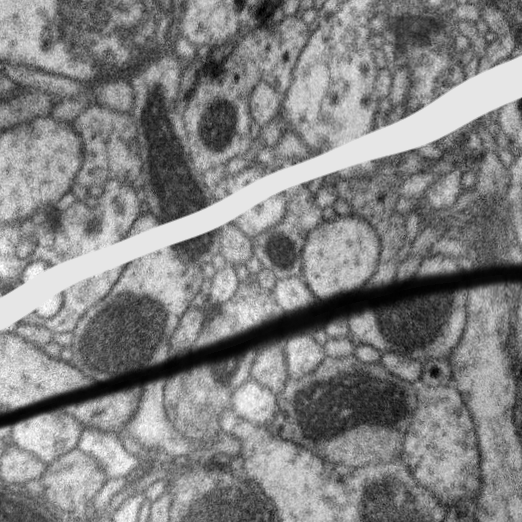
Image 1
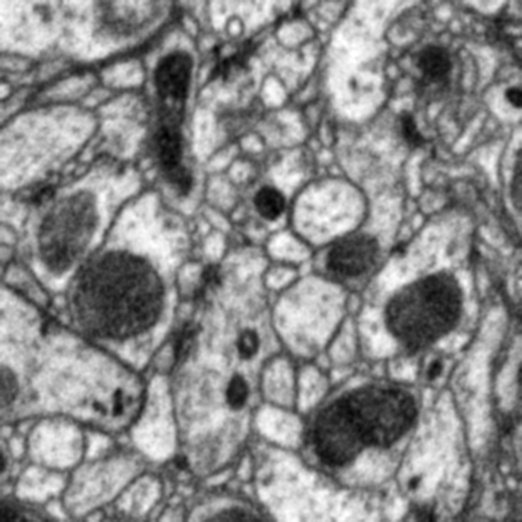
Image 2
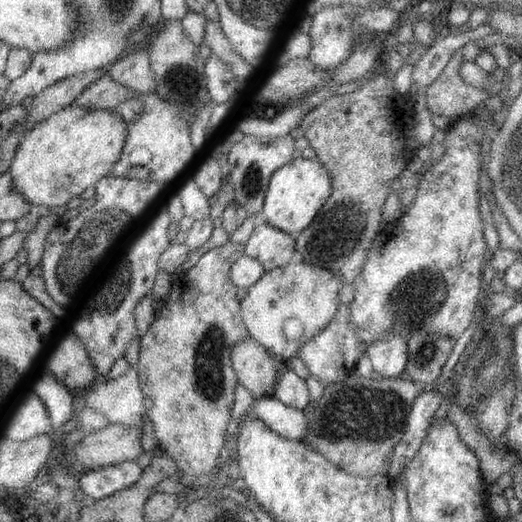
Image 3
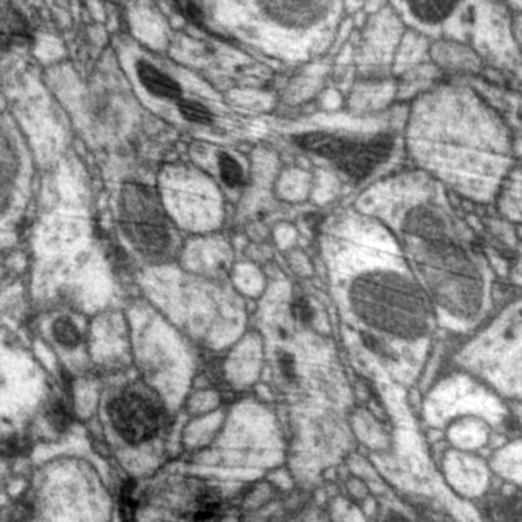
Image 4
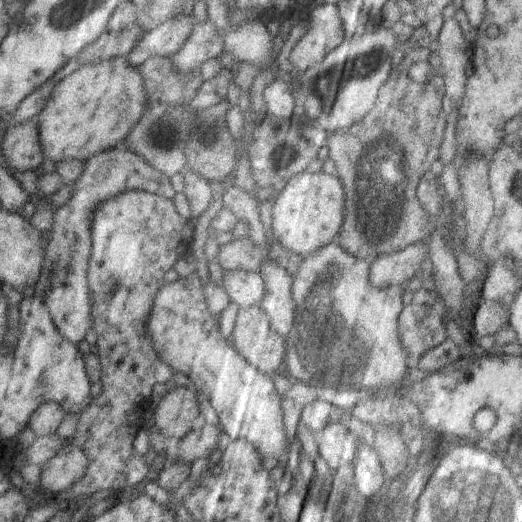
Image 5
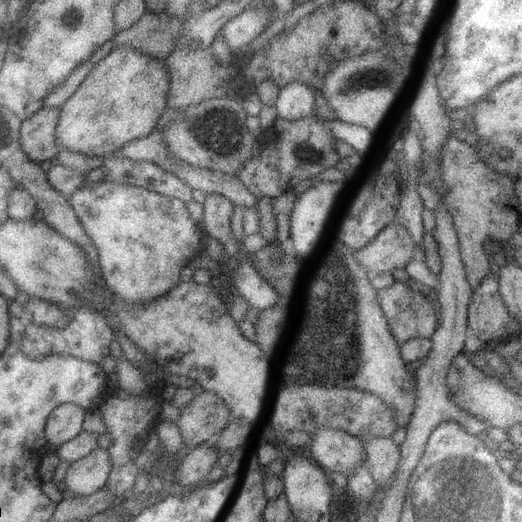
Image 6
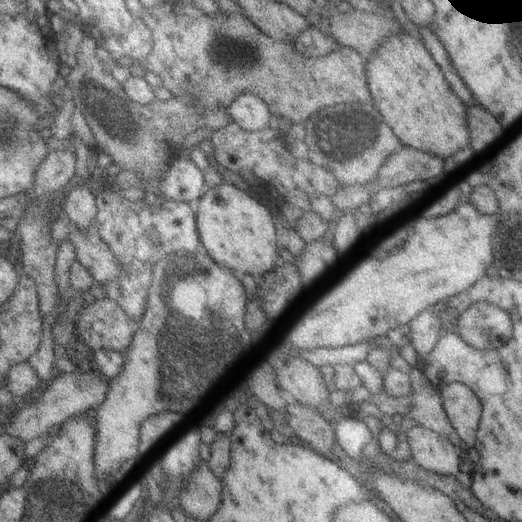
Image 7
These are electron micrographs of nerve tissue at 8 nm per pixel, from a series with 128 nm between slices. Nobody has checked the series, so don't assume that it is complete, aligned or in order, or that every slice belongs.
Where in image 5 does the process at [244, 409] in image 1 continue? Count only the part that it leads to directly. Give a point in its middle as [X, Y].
[336, 445]

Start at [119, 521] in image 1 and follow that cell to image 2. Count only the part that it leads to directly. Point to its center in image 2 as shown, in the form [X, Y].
[135, 502]

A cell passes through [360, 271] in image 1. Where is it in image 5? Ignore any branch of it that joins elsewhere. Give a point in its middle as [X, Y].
[308, 211]

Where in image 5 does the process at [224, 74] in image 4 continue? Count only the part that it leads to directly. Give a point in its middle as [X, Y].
[326, 32]

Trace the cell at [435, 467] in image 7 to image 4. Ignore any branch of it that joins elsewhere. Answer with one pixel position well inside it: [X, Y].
[469, 475]

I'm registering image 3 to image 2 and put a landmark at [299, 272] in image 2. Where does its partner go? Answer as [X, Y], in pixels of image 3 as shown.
[273, 266]

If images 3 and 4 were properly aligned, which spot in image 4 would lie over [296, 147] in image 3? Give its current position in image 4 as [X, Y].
[183, 152]

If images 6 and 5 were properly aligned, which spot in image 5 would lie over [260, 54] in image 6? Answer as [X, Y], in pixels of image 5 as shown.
[248, 49]

